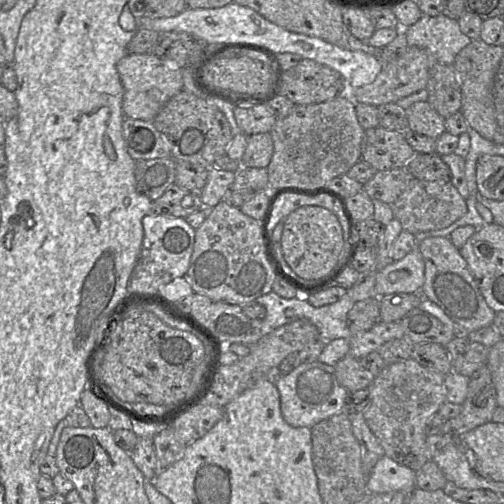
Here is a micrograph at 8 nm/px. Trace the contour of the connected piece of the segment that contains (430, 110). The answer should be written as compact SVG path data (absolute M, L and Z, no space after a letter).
M428 101L415 102L406 112L409 130L432 139L438 139L446 132L445 118Z

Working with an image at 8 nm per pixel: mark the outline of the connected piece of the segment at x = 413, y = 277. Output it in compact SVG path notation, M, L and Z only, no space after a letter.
M417 247L405 257L391 261L377 272L375 296L392 293L420 293L425 280L424 259Z

